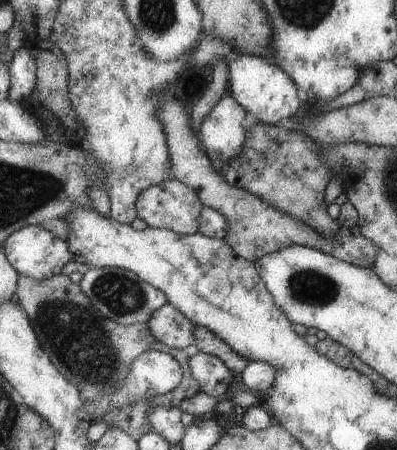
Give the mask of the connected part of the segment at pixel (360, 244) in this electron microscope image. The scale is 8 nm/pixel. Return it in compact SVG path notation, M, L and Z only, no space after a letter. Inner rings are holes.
M166 92L160 97L162 106L158 112L159 123L163 125L163 132L166 133L168 152L171 157L171 176L194 189L198 193L200 204L212 207L224 215L228 221L227 234L224 240L235 249L235 253L254 264L256 259L271 252L278 252L288 245L302 245L302 247L316 248L316 251L323 252L338 260L355 264L360 268L372 270L375 265L376 254L380 247L372 243L370 239L363 237L358 231L356 235L352 231L341 231L338 238L328 239L306 223L293 219L292 215L286 215L270 207L270 203L261 201L256 195L248 193L244 189L233 187L228 184L222 172L215 167L210 157L203 151L202 145L195 129L192 128L191 111L185 106L182 107L176 99L170 99Z

